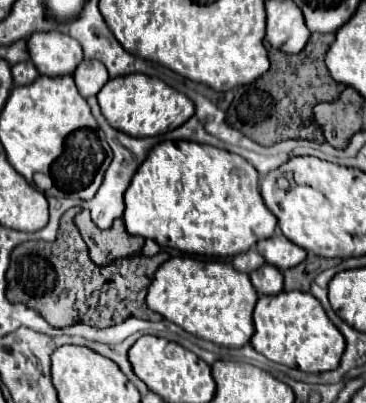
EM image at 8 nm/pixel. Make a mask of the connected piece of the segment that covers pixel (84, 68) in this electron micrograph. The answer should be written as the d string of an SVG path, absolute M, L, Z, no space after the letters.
M83 60L77 66L77 70L73 72L73 78L75 78L77 90L83 98L95 96L109 80L107 68L103 64L99 64L99 60Z

